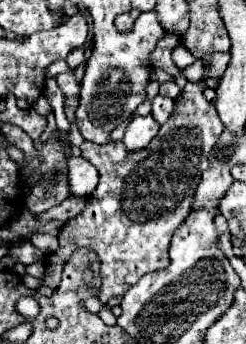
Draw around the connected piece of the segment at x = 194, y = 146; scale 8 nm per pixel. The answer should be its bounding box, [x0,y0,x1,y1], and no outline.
[45,54,223,304]

